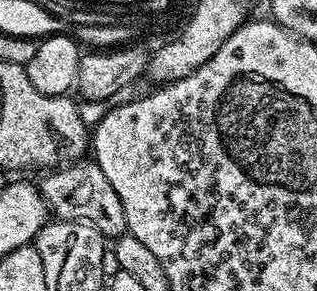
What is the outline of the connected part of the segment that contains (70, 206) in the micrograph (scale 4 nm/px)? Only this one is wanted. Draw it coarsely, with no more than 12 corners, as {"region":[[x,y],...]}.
{"region":[[70,161],[40,182],[58,219],[127,234],[104,169]]}

